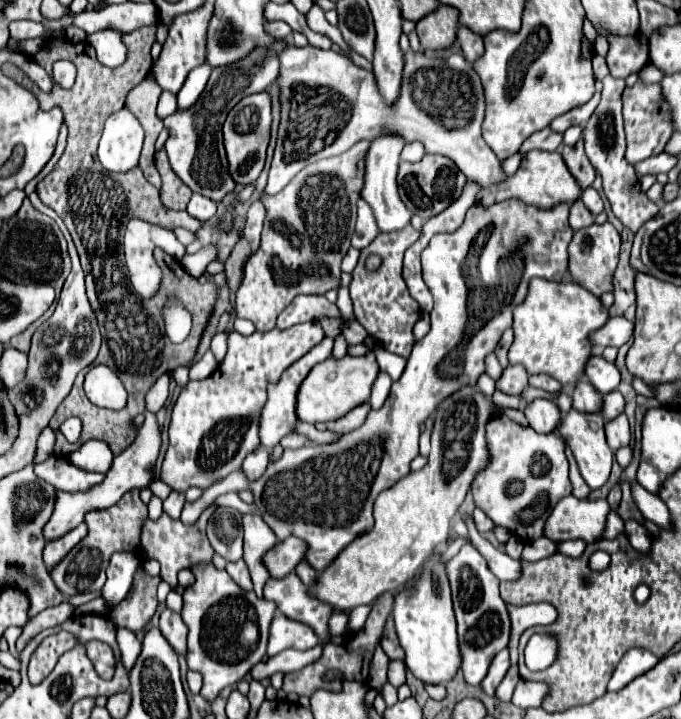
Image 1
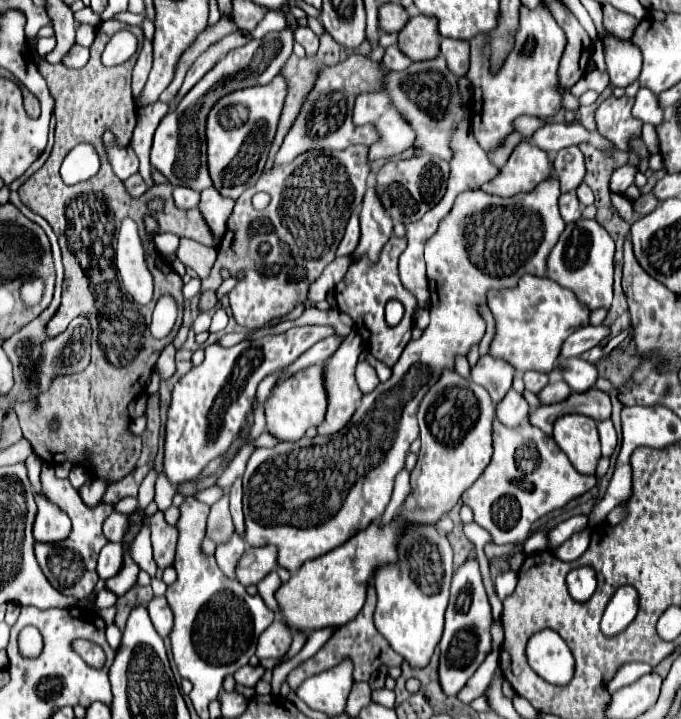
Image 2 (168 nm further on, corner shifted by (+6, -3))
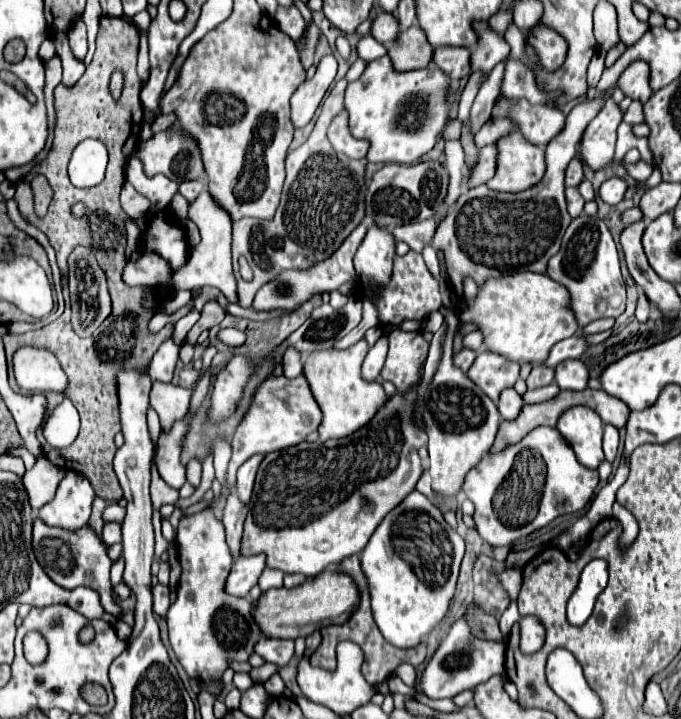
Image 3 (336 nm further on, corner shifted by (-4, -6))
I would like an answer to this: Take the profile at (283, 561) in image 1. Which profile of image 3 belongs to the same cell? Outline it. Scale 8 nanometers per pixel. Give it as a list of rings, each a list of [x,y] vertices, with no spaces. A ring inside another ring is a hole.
[[[262,554],[238,558],[232,564],[232,570],[226,582],[226,592],[232,596],[248,596],[250,588],[258,584],[258,578],[264,568],[266,568],[266,558]]]

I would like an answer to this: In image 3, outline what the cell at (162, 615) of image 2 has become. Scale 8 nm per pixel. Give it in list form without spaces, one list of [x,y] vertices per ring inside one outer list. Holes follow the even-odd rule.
[[[156,584],[152,588],[154,592],[154,612],[162,618],[166,618],[166,612],[170,608],[170,588],[168,586],[162,586],[162,584]]]

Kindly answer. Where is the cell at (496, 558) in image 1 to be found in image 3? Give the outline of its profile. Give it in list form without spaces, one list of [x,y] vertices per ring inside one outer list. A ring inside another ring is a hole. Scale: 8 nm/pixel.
[[[511,602],[499,619],[500,629],[505,638],[509,635],[513,624],[518,620],[519,616],[520,614],[518,612],[517,603]]]

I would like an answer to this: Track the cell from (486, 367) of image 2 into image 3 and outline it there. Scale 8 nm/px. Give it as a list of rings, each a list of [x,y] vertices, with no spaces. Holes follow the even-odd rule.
[[[480,352],[468,370],[468,378],[482,388],[494,402],[498,402],[498,396],[502,390],[516,384],[520,374],[520,364],[506,360],[504,356],[498,356],[494,352]]]

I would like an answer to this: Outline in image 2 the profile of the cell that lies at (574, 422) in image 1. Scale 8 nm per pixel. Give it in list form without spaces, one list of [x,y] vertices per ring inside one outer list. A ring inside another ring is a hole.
[[[564,415],[554,423],[552,437],[576,471],[594,475],[598,459],[602,457],[594,419],[586,415]]]

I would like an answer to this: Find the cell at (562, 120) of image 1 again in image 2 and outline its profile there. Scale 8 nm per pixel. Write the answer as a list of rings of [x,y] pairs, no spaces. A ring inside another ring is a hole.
[[[518,117],[514,121],[516,121],[514,123],[514,131],[520,133],[520,135],[524,135],[524,137],[530,137],[538,127],[542,127],[546,123],[546,121],[536,119],[536,117]]]

